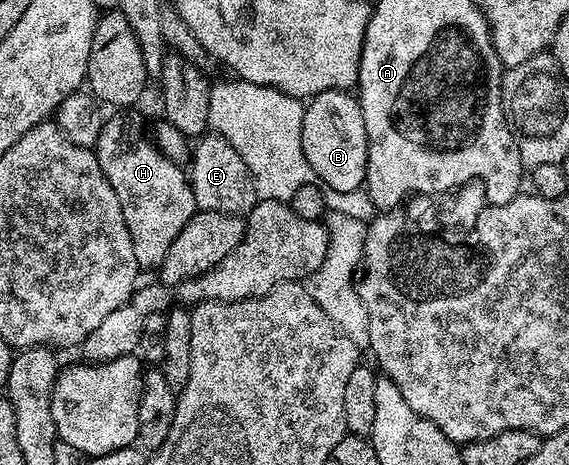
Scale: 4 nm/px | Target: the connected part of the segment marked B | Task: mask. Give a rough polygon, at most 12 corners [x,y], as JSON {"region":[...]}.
{"region":[[346,90],[305,105],[302,152],[328,190],[363,187],[368,141]]}

